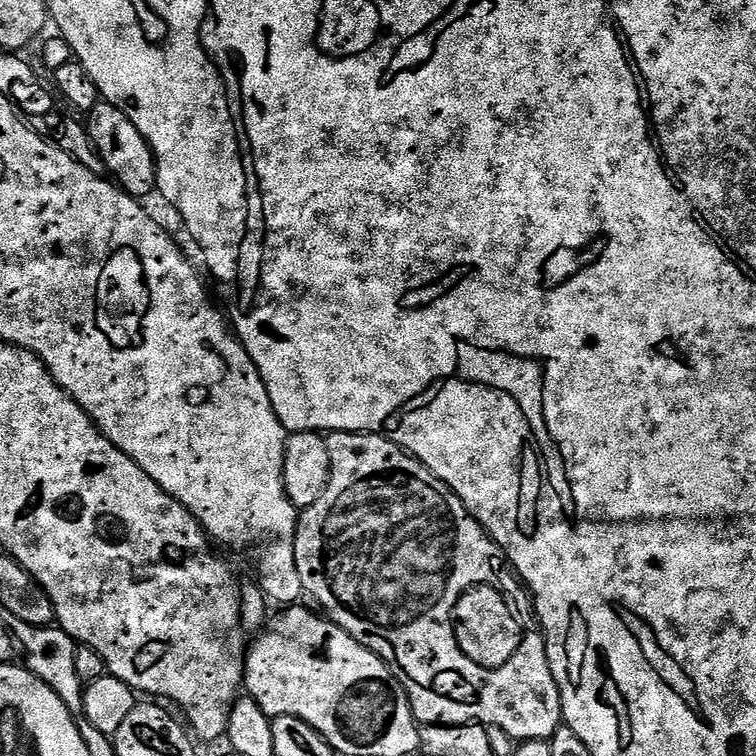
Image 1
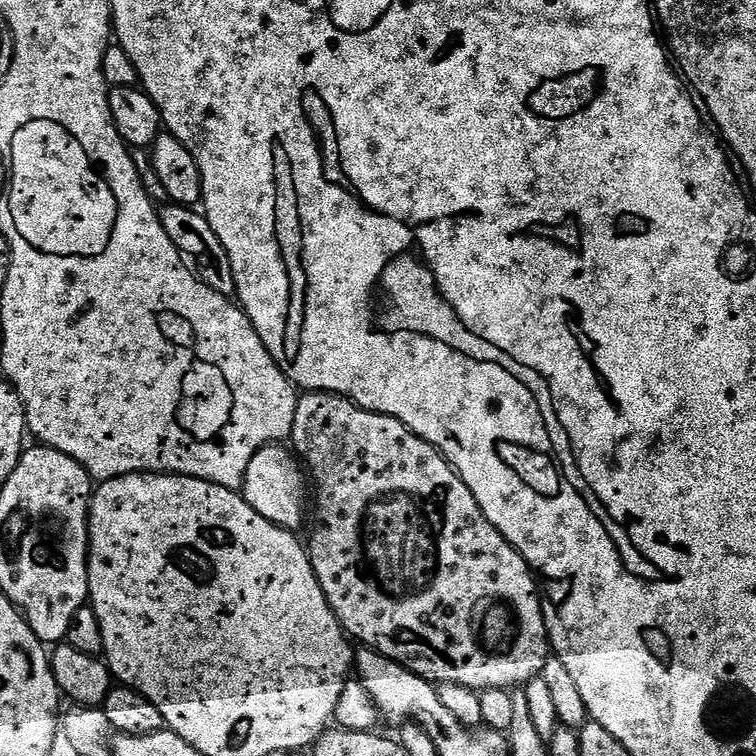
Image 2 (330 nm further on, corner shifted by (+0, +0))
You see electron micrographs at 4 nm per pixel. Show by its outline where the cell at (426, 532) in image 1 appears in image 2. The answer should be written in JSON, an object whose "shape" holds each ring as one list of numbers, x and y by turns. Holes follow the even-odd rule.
{"shape":[[304,392,297,399,290,448,306,469,311,483,312,480,316,483,316,525,312,528,312,537,306,540,308,559,312,561,312,569,322,586,322,594,326,594,328,604,338,618,340,627,353,641,361,640,364,643,361,645,367,646,371,651,380,652,386,658,395,660,397,664,403,664,415,676,420,676,433,685,457,684,463,688,471,688,477,694,489,690,520,690,543,673,544,664,550,658,550,645,548,631,544,625,544,606,538,591,537,577,522,558,522,554,518,554,518,550,510,546,510,542,506,542,500,531,485,518,474,494,470,494,466,482,462,482,460,475,452,469,452,465,437,448,414,435,407,426,398,422,398,418,367,412,366,409,359,408,354,401,344,396,335,396,332,392],[490,590,500,590,500,598,510,600,510,604,514,604,514,610,518,612,518,622,506,622,506,626,502,626,504,634,500,636,498,654,496,658,490,656,490,660,486,660,486,656,478,652,470,636,468,618,472,608,464,610,464,604,472,602,470,606,474,606,474,600,478,602,478,594,490,596],[512,636,520,638,516,640,516,650,512,650]]}

